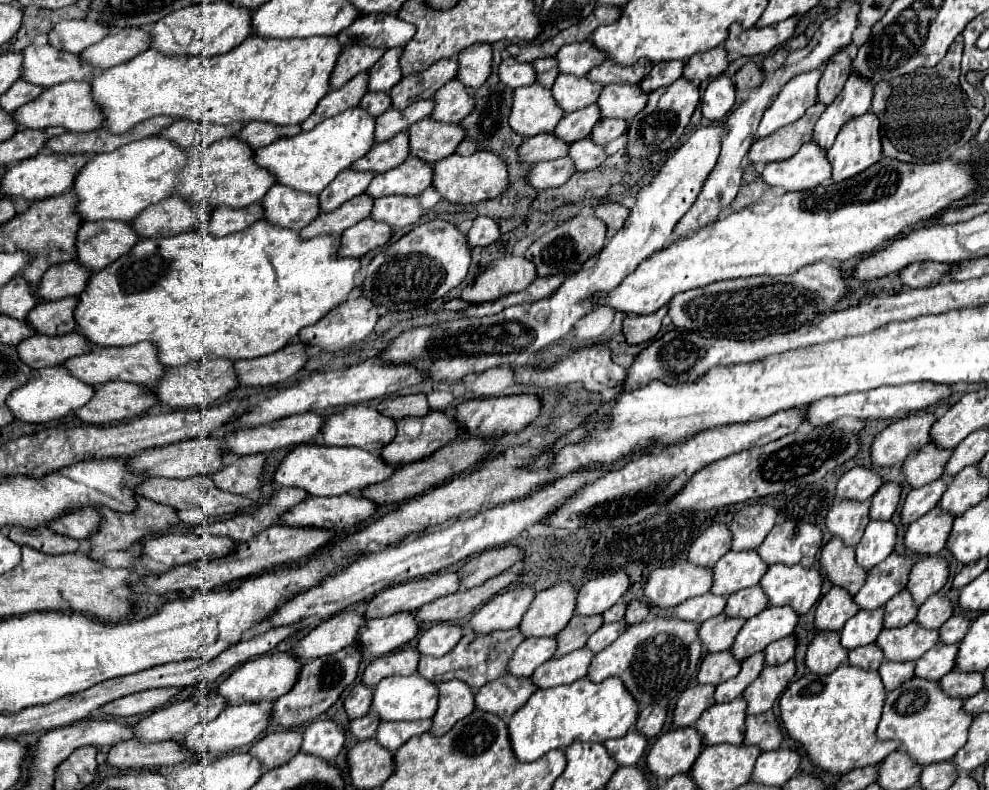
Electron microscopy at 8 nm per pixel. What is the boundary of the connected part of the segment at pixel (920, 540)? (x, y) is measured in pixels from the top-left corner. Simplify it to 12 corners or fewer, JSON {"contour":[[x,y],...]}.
{"contour":[[935,506],[909,524],[905,546],[939,554],[955,516]]}

